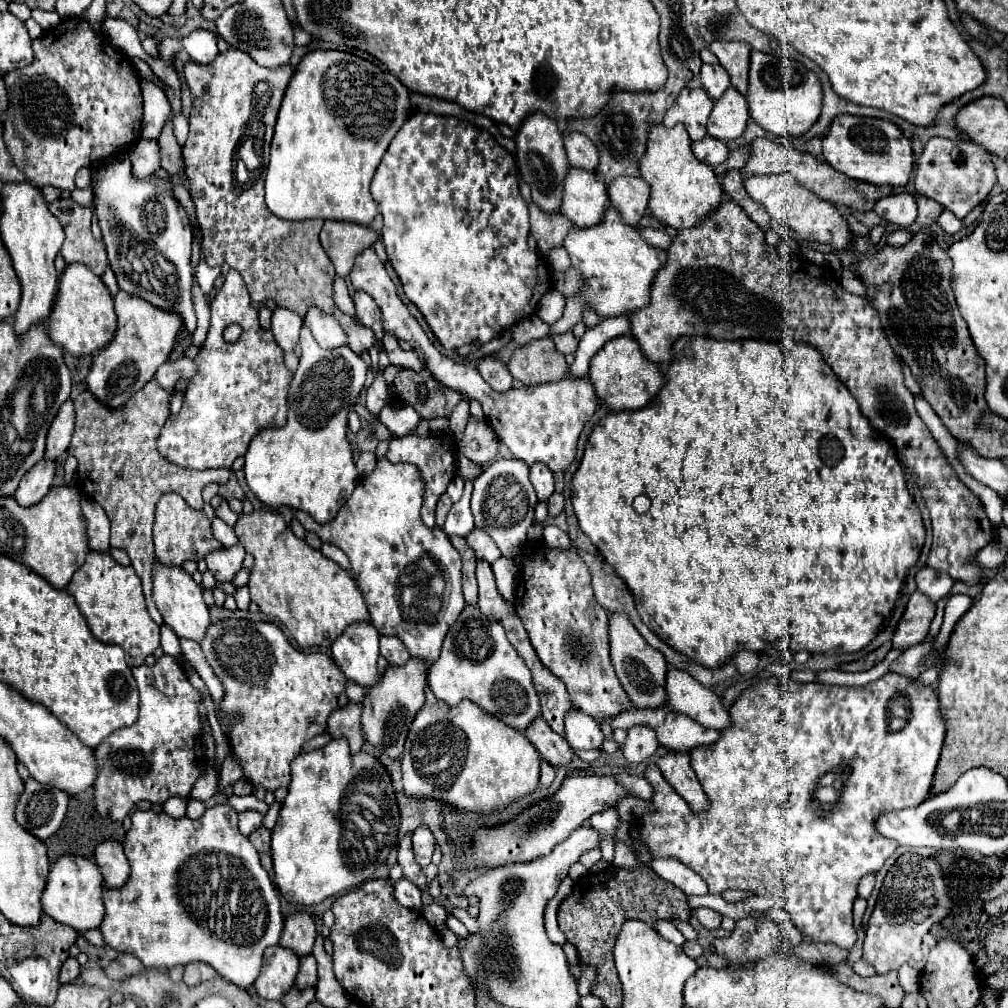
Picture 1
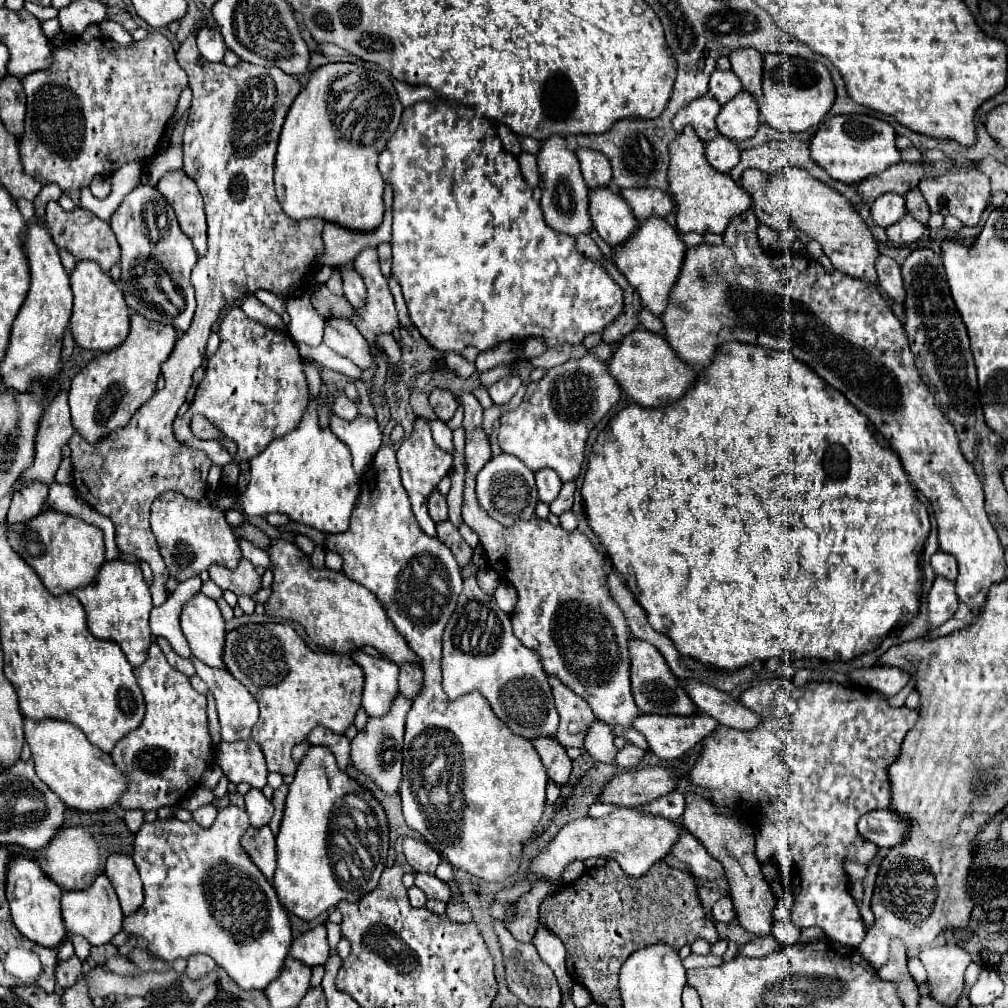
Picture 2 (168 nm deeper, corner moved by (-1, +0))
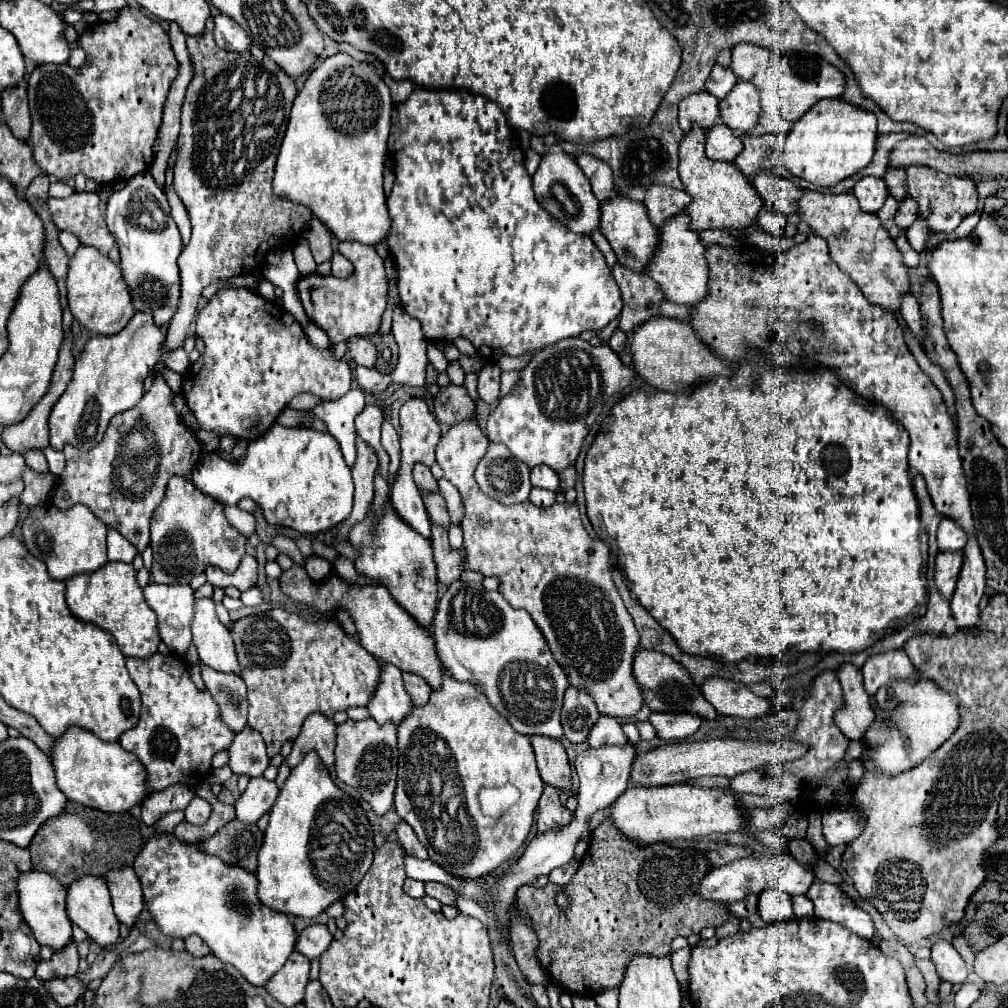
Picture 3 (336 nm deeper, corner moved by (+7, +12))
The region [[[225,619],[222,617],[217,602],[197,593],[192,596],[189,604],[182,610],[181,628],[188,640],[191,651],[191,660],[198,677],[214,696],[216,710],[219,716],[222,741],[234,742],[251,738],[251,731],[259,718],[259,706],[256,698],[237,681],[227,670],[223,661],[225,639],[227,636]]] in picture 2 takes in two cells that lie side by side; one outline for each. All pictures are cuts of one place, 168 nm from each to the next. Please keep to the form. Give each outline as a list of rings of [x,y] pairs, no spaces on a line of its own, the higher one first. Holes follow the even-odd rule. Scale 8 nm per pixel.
[[[197,593],[182,610],[181,628],[188,640],[191,657],[211,668],[227,669],[223,661],[227,636],[225,619],[217,602]]]
[[[191,657],[191,660],[196,674],[208,685],[208,690],[214,696],[222,741],[234,742],[251,738],[251,731],[259,718],[259,706],[256,698],[227,669],[211,668],[196,657]]]

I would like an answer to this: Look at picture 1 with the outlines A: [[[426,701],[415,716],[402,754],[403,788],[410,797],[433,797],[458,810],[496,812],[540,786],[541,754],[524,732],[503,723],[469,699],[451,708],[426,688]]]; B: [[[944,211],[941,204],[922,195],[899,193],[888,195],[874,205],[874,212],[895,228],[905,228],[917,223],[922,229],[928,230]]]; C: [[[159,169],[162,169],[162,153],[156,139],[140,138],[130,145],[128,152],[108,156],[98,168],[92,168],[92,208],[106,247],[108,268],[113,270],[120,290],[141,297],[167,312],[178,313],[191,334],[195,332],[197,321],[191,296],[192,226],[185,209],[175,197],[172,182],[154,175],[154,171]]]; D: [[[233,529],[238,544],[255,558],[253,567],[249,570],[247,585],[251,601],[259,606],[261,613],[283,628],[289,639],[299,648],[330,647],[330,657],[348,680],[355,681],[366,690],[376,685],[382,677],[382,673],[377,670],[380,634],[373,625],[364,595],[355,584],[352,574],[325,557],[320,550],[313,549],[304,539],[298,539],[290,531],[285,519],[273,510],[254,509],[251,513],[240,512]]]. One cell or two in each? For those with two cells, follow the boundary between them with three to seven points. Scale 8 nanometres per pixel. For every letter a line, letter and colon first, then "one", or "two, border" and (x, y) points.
A: one
B: two, border (915, 194), (917, 206), (915, 222)
C: two, border (128, 152), (132, 172), (135, 175), (142, 178), (150, 173), (153, 174)
D: two, border (369, 618), (351, 622), (330, 644), (331, 647)

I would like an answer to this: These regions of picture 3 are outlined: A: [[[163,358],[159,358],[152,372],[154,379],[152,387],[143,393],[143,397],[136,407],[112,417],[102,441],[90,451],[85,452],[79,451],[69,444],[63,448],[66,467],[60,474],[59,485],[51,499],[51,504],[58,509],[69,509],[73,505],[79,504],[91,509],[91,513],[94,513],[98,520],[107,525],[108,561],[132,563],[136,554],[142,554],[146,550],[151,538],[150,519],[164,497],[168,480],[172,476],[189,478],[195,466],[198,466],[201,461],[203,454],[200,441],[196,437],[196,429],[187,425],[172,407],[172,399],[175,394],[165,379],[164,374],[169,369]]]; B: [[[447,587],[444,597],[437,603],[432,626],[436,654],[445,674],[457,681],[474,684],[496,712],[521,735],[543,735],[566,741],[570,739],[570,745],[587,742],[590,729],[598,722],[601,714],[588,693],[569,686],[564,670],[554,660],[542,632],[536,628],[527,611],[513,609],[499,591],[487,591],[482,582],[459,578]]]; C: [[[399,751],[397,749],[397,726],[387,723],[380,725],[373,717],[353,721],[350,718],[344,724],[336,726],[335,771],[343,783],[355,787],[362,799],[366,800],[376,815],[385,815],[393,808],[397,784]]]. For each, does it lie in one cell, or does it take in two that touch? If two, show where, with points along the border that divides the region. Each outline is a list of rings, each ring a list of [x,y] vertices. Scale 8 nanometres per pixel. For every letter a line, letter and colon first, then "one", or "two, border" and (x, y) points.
A: two, border (107, 526), (115, 528), (137, 553)
B: two, border (568, 685), (562, 695), (560, 708), (560, 724), (564, 738)
C: one

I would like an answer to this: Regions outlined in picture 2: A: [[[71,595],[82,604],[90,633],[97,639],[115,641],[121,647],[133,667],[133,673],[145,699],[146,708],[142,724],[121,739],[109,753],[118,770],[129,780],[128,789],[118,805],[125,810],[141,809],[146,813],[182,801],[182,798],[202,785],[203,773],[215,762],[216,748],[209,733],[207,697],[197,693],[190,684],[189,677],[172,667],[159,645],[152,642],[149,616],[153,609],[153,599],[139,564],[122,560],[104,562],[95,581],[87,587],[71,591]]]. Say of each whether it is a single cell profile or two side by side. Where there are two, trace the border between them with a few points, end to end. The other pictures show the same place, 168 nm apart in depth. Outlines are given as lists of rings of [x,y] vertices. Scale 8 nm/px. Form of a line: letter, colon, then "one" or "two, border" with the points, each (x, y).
A: two, border (152, 642), (145, 659), (133, 668)

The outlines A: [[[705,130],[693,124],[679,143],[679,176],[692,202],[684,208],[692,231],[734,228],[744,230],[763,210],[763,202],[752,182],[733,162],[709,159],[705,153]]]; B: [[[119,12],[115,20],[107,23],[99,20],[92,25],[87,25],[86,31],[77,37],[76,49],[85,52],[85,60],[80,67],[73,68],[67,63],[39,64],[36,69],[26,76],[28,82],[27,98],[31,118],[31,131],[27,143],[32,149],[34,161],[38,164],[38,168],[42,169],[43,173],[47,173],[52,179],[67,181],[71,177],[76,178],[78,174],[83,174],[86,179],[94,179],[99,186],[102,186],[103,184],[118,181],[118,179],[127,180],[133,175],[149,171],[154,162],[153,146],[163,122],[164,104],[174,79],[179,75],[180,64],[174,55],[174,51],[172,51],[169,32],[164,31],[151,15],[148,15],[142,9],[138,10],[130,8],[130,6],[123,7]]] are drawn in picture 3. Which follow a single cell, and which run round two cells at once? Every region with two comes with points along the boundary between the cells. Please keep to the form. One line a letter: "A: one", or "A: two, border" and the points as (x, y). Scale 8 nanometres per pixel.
A: one
B: one

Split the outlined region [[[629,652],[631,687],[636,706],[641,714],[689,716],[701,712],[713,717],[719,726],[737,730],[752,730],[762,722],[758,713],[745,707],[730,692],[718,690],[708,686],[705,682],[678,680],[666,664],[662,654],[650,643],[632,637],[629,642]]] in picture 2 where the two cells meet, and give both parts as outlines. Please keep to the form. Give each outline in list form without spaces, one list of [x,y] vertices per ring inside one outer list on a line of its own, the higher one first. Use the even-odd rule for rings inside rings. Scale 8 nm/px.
[[[631,638],[629,642],[631,659],[630,679],[634,700],[641,714],[689,716],[699,713],[696,704],[690,700],[683,680],[671,672],[666,660],[650,643]]]
[[[695,680],[684,681],[684,684],[685,690],[690,700],[696,704],[698,712],[713,717],[719,726],[737,730],[752,730],[762,722],[758,713],[745,707],[730,692],[718,690],[708,686],[705,682]]]

